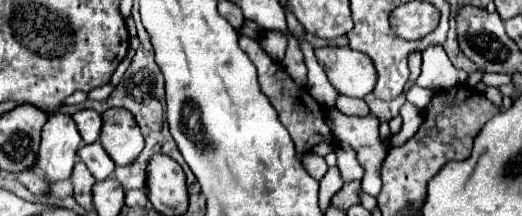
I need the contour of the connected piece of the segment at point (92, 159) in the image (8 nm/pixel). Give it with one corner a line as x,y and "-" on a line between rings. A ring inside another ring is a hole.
95,141
93,145
83,145
79,149
79,157
85,161
87,169
91,171
91,175
97,181
103,181
103,179
107,179
107,177
113,175
115,163
111,161
111,157
107,155
107,151
101,147
99,141

